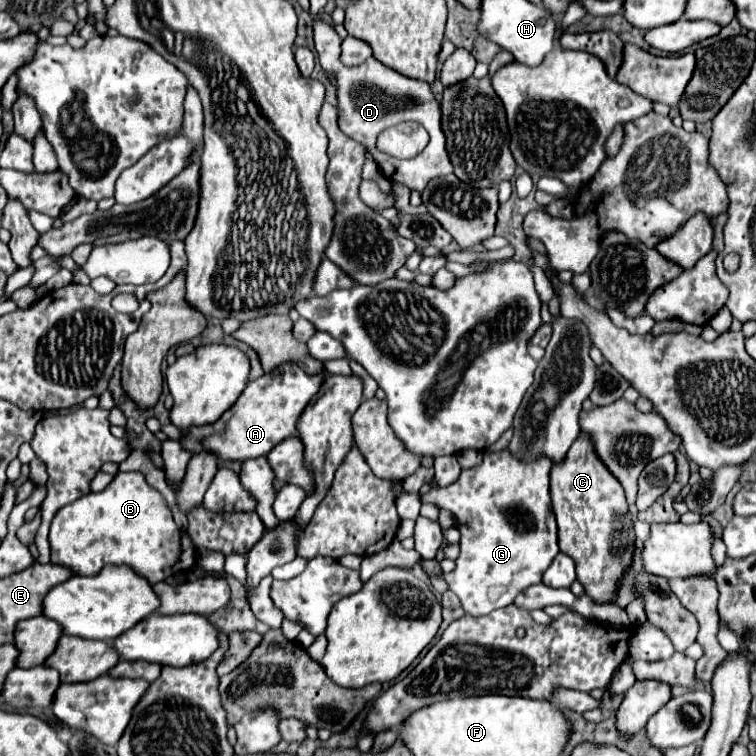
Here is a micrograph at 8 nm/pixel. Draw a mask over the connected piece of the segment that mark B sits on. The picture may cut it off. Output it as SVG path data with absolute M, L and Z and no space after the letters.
M131 471L131 473L117 473L113 481L99 493L87 493L79 501L65 505L57 511L51 531L49 531L49 543L51 543L51 561L69 567L75 575L97 575L103 565L115 563L115 565L129 565L139 575L147 577L149 583L159 583L167 575L173 573L175 563L181 559L181 553L191 547L195 549L191 537L179 529L173 521L173 515L161 497L157 489L153 489L143 473Z

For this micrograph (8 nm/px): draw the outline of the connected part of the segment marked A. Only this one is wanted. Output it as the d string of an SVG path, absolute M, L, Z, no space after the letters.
M283 363L273 373L265 373L255 381L249 381L243 395L235 401L235 407L207 427L191 427L185 431L181 445L193 453L203 449L219 455L221 461L245 461L267 455L277 443L297 433L297 419L305 411L307 403L319 393L325 371L319 375L307 375L297 363Z

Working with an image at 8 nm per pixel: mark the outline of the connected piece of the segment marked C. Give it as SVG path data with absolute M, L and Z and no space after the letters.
M579 433L579 439L567 451L563 463L551 469L553 513L559 525L559 547L575 561L577 581L595 603L613 603L623 573L633 563L635 531L621 483L603 467L595 455L591 439Z

